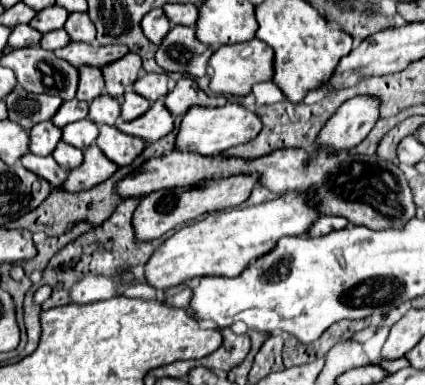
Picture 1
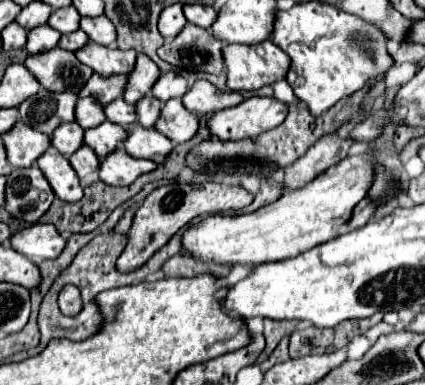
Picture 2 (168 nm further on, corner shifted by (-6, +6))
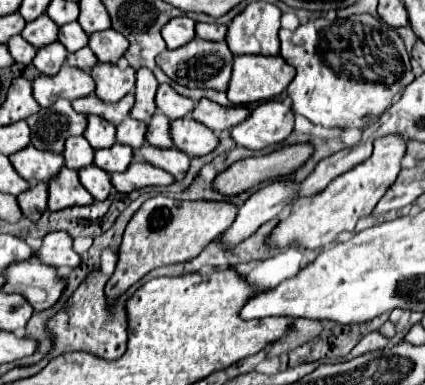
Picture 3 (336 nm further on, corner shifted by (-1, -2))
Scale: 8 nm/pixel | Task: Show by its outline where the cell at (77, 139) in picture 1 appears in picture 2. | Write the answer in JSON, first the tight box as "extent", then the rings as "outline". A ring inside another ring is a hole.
{"extent":[84,120,126,158],"outline":[[[104,120],[102,124],[98,124],[94,128],[84,130],[84,142],[98,154],[98,158],[102,158],[102,156],[110,154],[114,148],[118,148],[118,144],[122,142],[124,136],[126,136],[124,128],[108,122],[108,120]]]}

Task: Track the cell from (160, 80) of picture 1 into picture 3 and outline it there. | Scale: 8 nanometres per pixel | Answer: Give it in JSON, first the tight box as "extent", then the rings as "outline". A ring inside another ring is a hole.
{"extent":[157,84,195,120],"outline":[[[161,84],[159,90],[157,90],[157,108],[167,114],[171,120],[179,120],[183,116],[189,116],[195,108],[195,102],[185,98],[185,96],[179,96],[169,84]]]}

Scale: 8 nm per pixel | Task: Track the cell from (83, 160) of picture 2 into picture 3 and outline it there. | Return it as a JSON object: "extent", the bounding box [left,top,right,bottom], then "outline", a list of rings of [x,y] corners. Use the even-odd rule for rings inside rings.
{"extent":[79,166,113,200],"outline":[[[97,166],[83,168],[79,172],[79,180],[95,200],[107,200],[113,190],[111,176],[107,172],[101,172],[101,168],[97,168]]]}

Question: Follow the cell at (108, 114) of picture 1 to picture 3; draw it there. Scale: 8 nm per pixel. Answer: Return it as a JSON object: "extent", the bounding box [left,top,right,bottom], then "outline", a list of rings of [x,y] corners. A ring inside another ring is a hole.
{"extent":[117,118,147,150],"outline":[[[129,118],[129,120],[125,120],[125,124],[117,126],[117,142],[127,144],[133,150],[137,150],[145,142],[145,132],[147,132],[147,122],[137,122],[137,120]]]}

